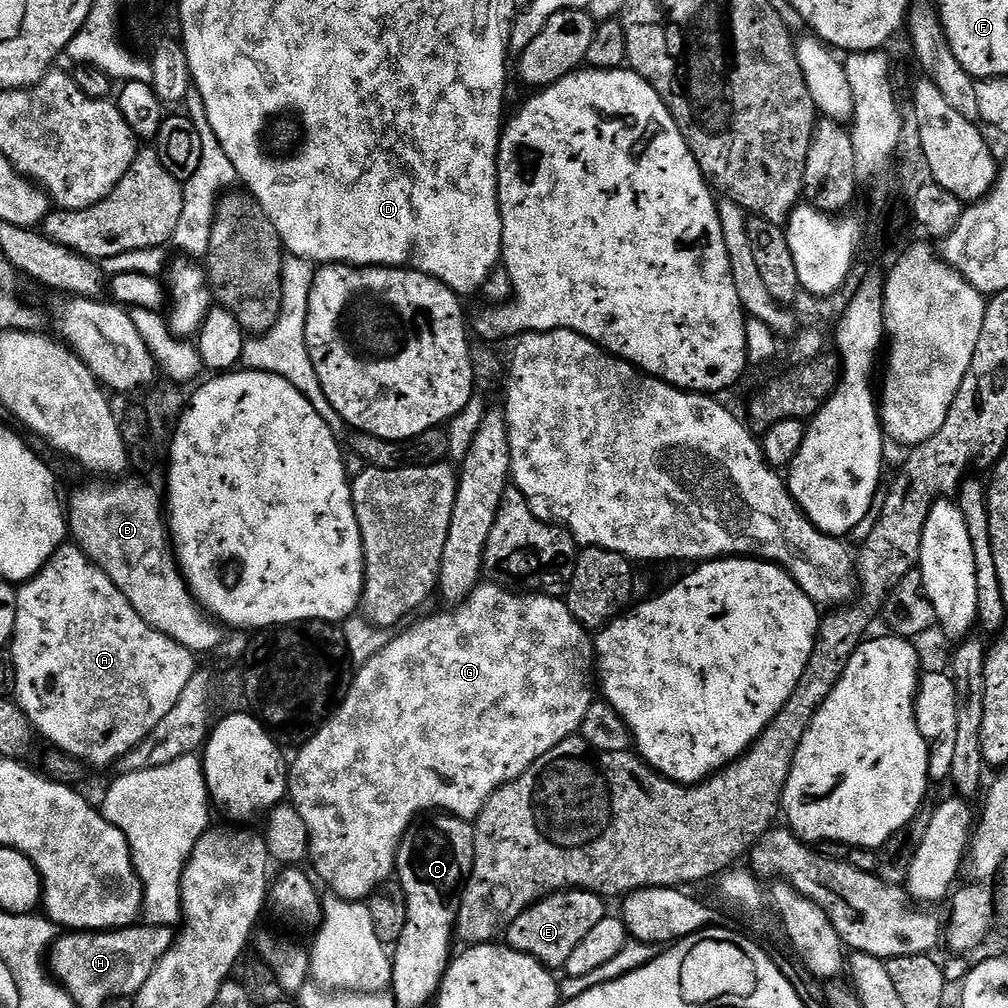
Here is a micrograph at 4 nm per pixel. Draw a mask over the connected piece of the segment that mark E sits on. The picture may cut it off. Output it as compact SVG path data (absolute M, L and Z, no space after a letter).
M574 890L569 894L556 894L545 898L539 904L527 908L514 923L509 926L506 933L507 947L515 952L534 958L549 970L567 969L570 954L578 950L578 944L602 922L606 915L605 897L597 896L594 892Z

